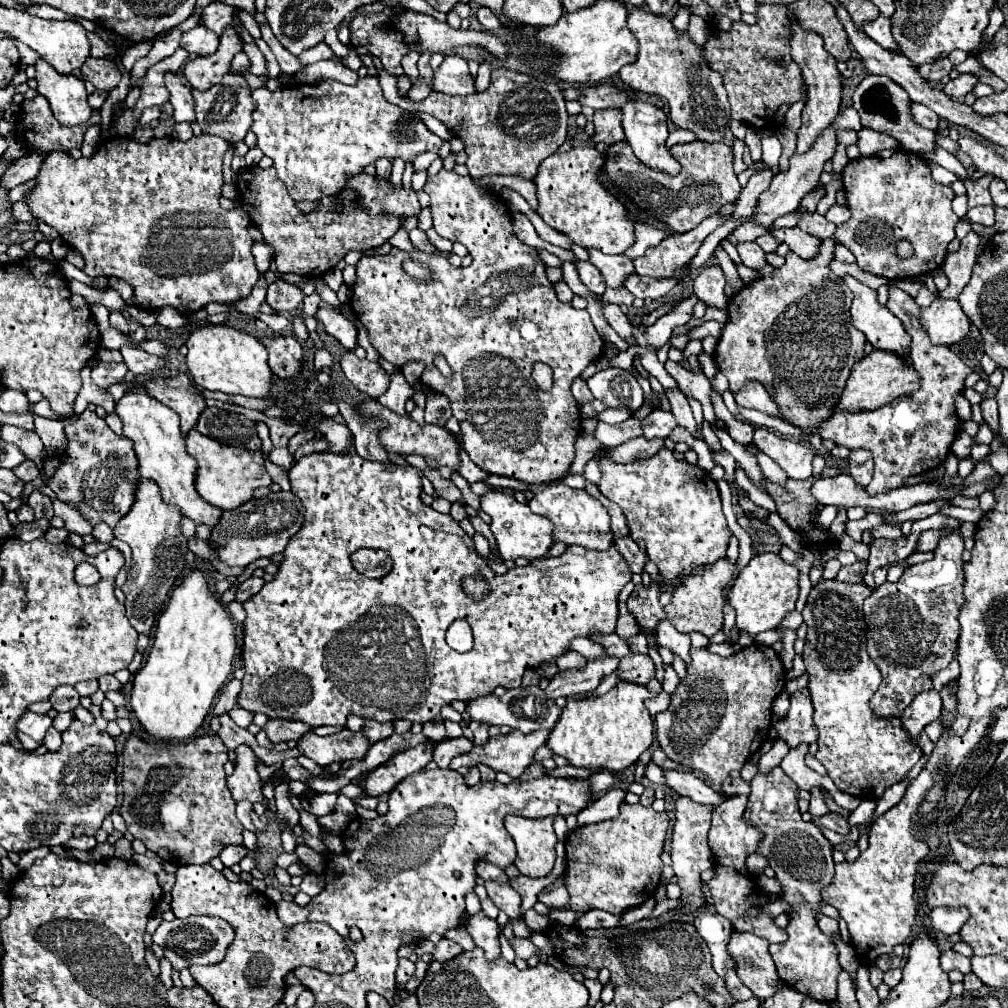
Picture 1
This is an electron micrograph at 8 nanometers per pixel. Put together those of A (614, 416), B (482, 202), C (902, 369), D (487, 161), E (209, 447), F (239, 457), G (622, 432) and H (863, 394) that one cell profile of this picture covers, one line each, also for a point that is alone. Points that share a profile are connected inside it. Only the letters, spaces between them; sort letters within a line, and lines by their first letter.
A
B
C H
D
E F
G

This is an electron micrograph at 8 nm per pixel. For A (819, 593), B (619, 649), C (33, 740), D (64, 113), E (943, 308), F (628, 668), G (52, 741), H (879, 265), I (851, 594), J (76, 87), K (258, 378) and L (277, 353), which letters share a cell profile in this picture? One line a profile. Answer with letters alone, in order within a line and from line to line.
A I
B
C
D J
E
F
G
H
K
L

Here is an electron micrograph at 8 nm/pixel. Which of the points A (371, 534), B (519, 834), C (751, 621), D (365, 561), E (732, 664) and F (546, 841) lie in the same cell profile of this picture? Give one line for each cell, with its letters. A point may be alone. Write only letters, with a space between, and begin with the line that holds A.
A
B F
C
D
E

